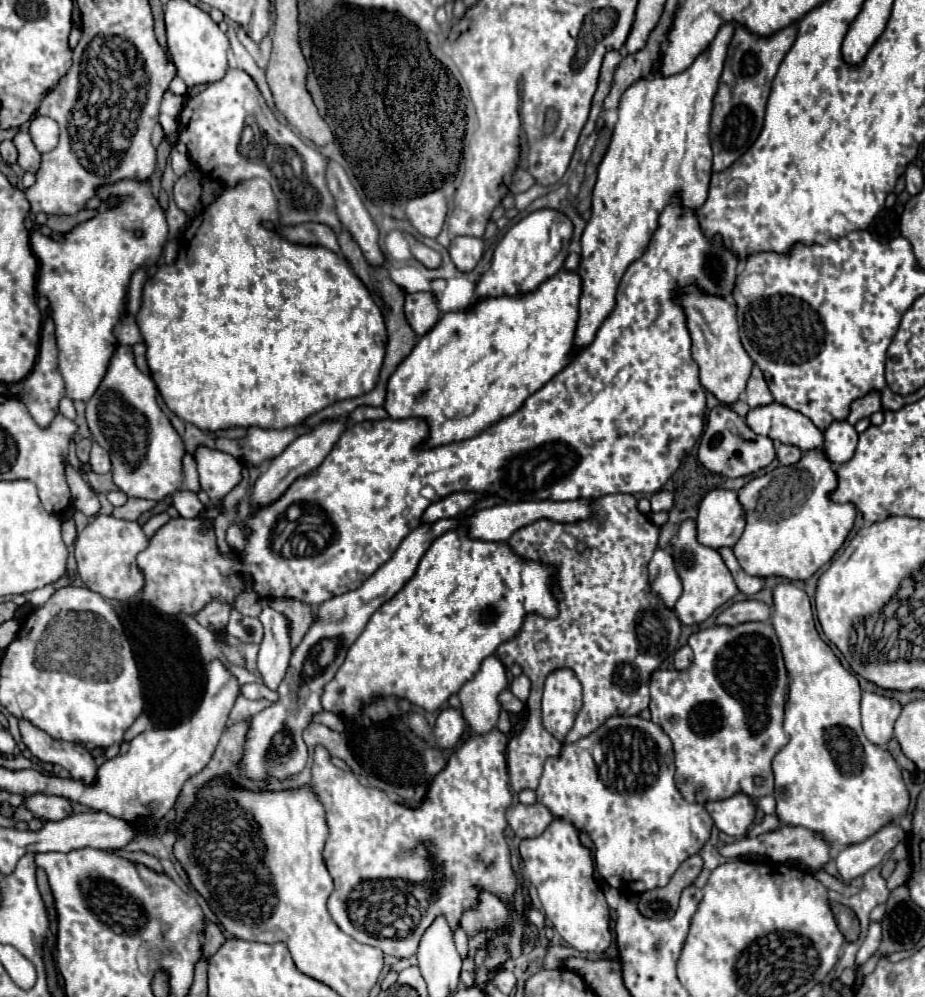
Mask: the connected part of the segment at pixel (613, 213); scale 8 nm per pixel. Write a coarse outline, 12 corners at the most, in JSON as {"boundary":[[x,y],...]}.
{"boundary":[[735,21],[621,97],[581,237],[577,351],[671,195],[699,209]]}

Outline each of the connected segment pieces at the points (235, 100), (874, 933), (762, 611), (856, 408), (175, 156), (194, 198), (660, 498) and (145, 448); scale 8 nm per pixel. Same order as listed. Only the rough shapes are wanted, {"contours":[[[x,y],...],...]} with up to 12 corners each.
{"contours":[[[245,71],[187,101],[179,141],[227,187],[269,181],[281,225],[343,227],[329,159]],[[881,925],[869,927],[863,945],[855,957],[857,969],[877,951],[881,943]],[[753,599],[737,601],[715,625],[769,621],[771,609]],[[877,393],[853,401],[847,421],[859,419],[881,411]],[[171,143],[171,167],[177,175],[189,169],[187,155],[181,155]],[[179,177],[173,197],[179,209],[193,215],[201,197],[195,177]],[[657,491],[651,497],[651,511],[669,511],[673,495]],[[131,347],[87,401],[127,497],[183,489],[185,445]]]}

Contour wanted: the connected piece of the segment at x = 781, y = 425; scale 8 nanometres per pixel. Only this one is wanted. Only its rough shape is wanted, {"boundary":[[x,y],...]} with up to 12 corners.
{"boundary":[[779,403],[755,407],[747,423],[757,435],[799,447],[821,447],[823,433]]}

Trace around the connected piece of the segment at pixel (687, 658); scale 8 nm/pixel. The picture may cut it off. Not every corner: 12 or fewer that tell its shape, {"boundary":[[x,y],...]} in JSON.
{"boundary":[[689,645],[675,651],[675,669],[683,671],[693,659]]}

